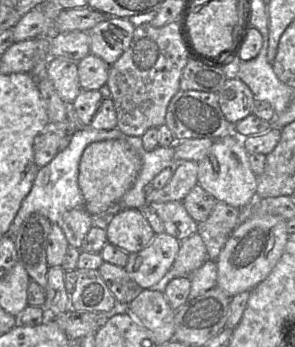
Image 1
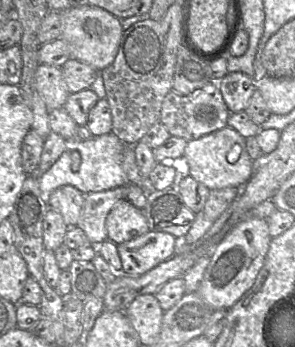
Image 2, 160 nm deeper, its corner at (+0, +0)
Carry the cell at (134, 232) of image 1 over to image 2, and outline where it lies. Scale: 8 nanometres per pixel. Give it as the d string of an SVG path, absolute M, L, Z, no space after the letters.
M127 200L117 202L107 215L107 240L117 245L144 235L149 231L145 215Z

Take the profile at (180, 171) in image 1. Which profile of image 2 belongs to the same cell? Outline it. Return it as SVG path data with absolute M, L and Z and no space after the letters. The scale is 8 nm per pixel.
M126 186L84 194L77 227L84 231L91 245L98 246L107 241L107 215L117 202L126 200L126 194Z

